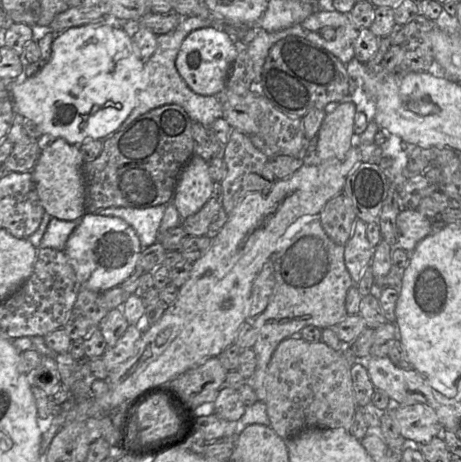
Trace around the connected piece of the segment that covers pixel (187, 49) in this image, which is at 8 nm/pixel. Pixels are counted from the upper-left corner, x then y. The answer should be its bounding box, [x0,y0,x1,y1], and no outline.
[176,27,237,95]

